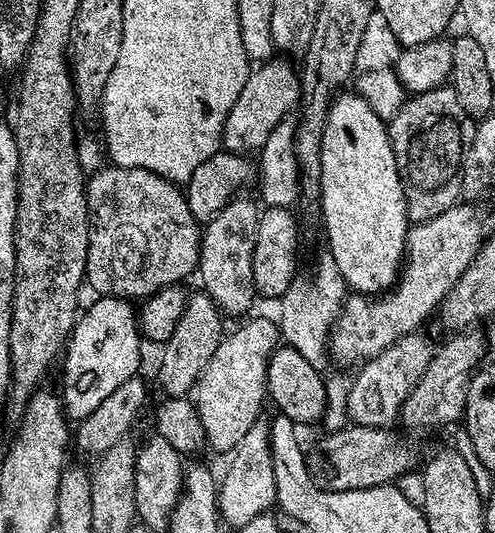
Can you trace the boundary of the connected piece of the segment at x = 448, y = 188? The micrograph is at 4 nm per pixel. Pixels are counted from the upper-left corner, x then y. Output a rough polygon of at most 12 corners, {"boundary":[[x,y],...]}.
{"boundary":[[452,87],[387,128],[410,222],[458,204],[475,121]]}

